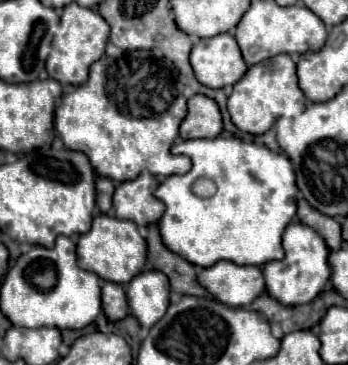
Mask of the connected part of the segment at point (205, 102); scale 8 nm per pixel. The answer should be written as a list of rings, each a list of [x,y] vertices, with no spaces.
[[[194,95],[188,99],[188,115],[180,125],[182,139],[218,137],[222,133],[222,115],[214,99],[206,95]]]

